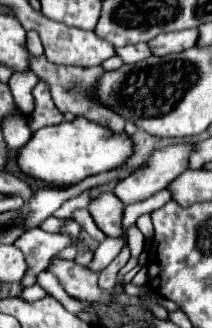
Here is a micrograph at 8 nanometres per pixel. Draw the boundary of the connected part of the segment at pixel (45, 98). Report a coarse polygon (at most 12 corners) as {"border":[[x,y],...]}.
{"border":[[39,80],[33,88],[35,110],[27,118],[31,132],[63,122],[63,114]]}

